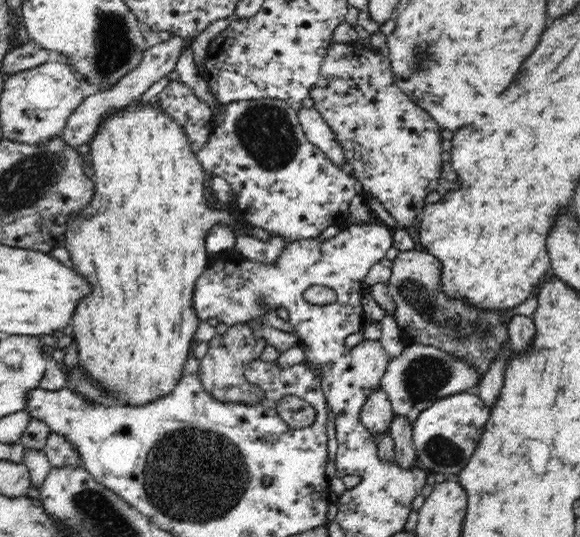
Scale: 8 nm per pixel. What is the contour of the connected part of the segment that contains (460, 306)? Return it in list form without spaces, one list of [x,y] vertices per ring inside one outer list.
[[[416,249],[400,251],[393,260],[392,274],[387,282],[389,293],[393,298],[395,319],[409,344],[432,346],[448,355],[454,355],[461,362],[468,364],[479,378],[484,378],[484,374],[492,368],[492,364],[500,358],[500,354],[509,348],[509,320],[505,319],[508,310],[486,310],[470,304],[461,296],[448,296],[441,284],[442,274],[443,264],[433,254]]]

